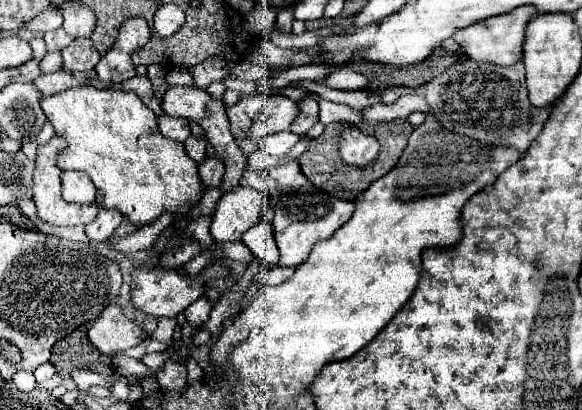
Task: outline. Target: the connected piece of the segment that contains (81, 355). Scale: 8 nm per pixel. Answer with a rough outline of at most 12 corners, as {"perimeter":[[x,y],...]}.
{"perimeter":[[91,323],[53,345],[51,363],[61,377],[89,369],[113,373],[111,357],[87,339]]}

